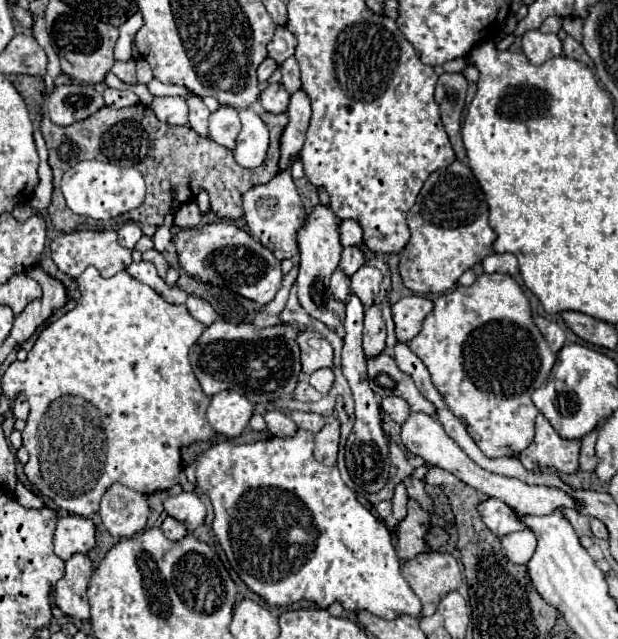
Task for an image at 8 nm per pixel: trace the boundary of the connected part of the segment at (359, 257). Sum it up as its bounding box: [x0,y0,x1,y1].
[340,247,366,277]

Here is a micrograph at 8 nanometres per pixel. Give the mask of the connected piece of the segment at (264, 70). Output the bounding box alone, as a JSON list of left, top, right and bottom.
[258,57,278,83]

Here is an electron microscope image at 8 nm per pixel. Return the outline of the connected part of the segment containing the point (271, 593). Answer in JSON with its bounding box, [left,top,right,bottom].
[194,429,422,619]

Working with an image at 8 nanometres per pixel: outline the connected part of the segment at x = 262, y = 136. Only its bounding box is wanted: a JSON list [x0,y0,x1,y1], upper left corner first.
[234,109,268,169]

